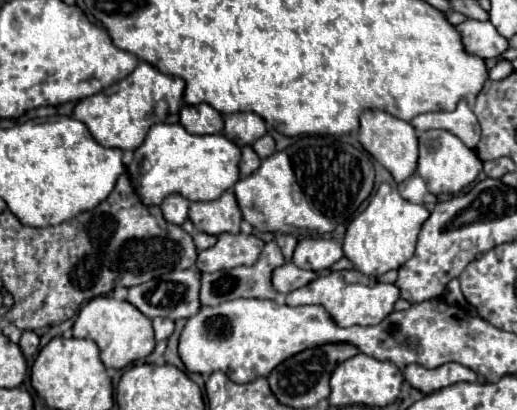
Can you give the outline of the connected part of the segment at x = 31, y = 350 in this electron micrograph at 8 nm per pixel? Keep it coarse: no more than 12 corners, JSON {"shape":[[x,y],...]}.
{"shape":[[25,330],[19,348],[27,358],[39,352],[39,336]]}

